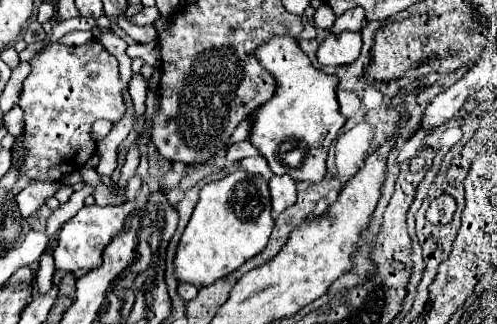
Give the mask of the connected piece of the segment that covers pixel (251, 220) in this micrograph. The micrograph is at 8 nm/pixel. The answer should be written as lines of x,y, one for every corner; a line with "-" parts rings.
235,171
225,179
205,185
175,251
175,279
179,283
195,283
197,287
211,285
263,251
271,229
269,187
263,177

